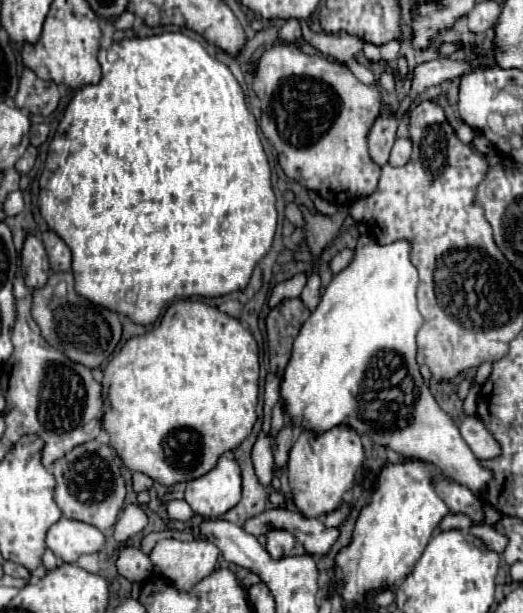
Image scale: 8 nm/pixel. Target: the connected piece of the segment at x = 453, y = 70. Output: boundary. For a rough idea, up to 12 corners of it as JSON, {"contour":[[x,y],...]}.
{"contour":[[435,58],[415,66],[407,104],[443,80],[459,78],[469,62]]}

